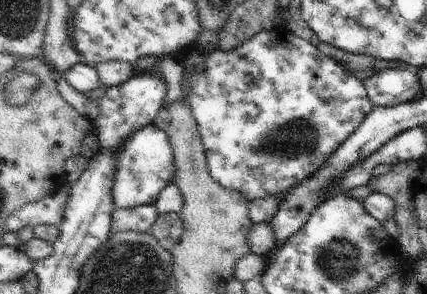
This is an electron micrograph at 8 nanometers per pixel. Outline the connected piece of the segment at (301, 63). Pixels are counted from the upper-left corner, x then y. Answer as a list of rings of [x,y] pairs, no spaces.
[[[274,25],[269,31],[257,33],[249,41],[245,41],[243,45],[239,45],[237,49],[231,49],[231,51],[221,51],[221,49],[212,48],[205,65],[205,69],[196,78],[193,91],[189,95],[189,105],[199,127],[201,141],[205,149],[207,169],[209,169],[211,179],[217,185],[242,193],[247,201],[255,201],[255,199],[265,199],[266,197],[271,197],[271,195],[287,193],[289,189],[293,189],[311,178],[317,170],[322,168],[322,165],[331,157],[331,154],[335,153],[337,148],[355,133],[365,121],[365,117],[373,111],[364,82],[359,81],[352,73],[347,73],[335,59],[323,55],[312,43],[307,43],[304,39],[297,37],[283,25]]]

